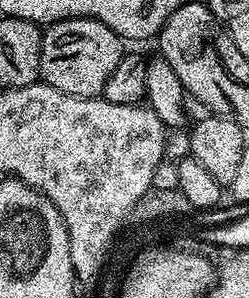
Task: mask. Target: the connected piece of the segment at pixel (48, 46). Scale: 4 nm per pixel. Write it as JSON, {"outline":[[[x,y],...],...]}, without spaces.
{"outline":[[[67,17],[65,21],[53,21],[43,30],[42,59],[40,60],[40,81],[54,87],[66,95],[96,99],[103,94],[106,81],[114,75],[114,67],[126,55],[126,45],[122,38],[106,23],[96,21],[93,17]]]}

